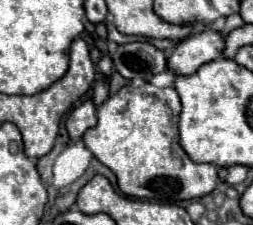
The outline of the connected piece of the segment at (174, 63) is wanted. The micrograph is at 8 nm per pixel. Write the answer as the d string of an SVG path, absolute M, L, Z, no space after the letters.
M205 29L203 33L181 41L171 57L167 59L167 69L173 75L193 75L201 65L221 57L225 41L217 31Z

